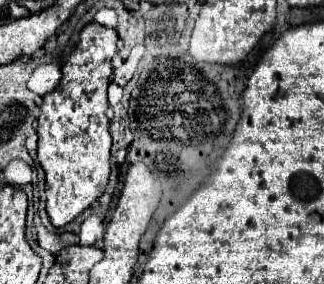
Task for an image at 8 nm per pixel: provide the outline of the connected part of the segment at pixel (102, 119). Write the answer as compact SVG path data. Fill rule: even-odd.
M90 22L80 32L80 42L72 50L70 58L62 66L62 80L56 90L46 94L40 104L40 116L38 116L38 162L46 172L46 212L50 216L50 222L60 228L68 222L72 222L78 214L82 214L86 208L90 208L92 202L96 202L108 184L110 176L110 146L112 138L108 132L110 120L106 116L108 100L106 100L106 88L112 80L112 66L110 60L116 54L116 42L118 34L112 28L106 28L98 22Z

